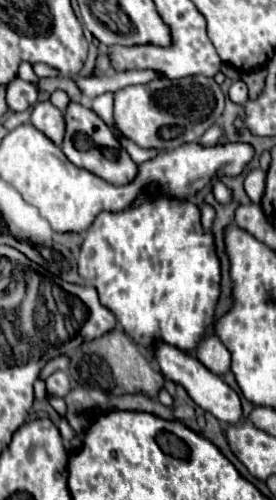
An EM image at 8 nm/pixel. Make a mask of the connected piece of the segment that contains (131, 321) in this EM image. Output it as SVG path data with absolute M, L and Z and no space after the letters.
M158 199L156 203L142 203L132 211L100 213L86 233L78 267L80 275L96 287L100 303L114 311L126 335L144 345L148 353L152 353L154 339L166 339L170 345L192 351L212 323L220 295L220 261L212 235L202 231L200 209L194 203L168 203L168 199Z

